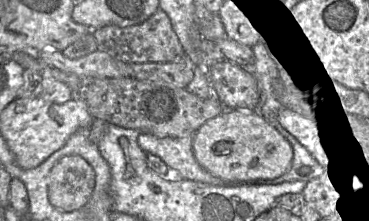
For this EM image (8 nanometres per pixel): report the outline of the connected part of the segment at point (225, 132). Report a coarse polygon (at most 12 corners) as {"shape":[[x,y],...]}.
{"shape":[[227,109],[193,135],[225,183],[289,171],[290,143],[258,111]]}

